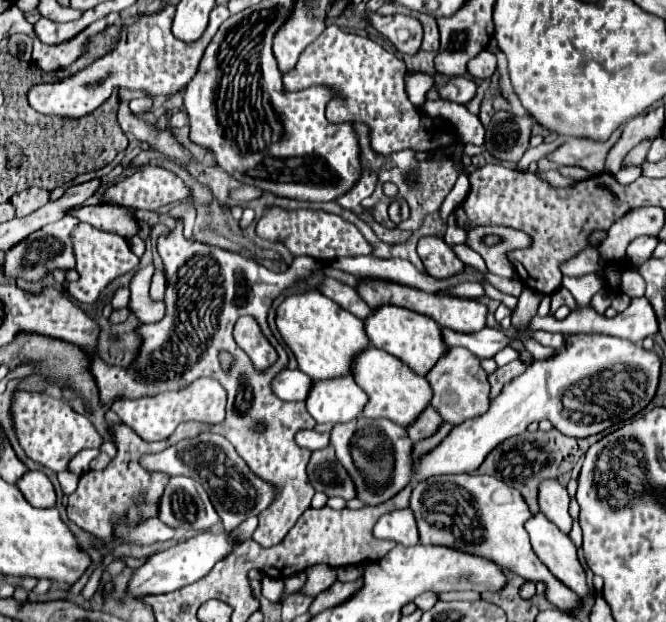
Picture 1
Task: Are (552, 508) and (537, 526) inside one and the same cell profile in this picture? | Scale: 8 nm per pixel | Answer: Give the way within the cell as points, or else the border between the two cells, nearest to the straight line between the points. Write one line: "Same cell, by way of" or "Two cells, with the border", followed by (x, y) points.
Two cells, with the border (540, 511), (561, 532), (569, 535)

